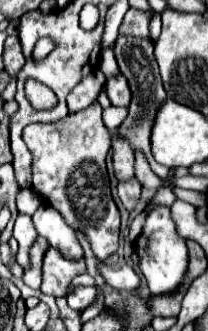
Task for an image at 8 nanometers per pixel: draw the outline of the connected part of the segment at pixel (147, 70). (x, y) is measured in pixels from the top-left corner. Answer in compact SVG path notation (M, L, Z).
M118 36L116 40L116 60L120 66L122 76L128 80L130 84L130 92L132 92L132 102L128 108L128 116L126 120L118 126L118 136L122 136L124 140L128 140L132 152L142 152L148 162L150 168L160 176L166 178L168 176L168 168L160 166L154 156L150 156L150 128L154 126L154 116L158 114L160 104L166 100L166 92L162 88L162 80L160 80L160 72L158 72L158 64L154 58L154 44L150 40L142 40L142 38L126 38L126 36Z

